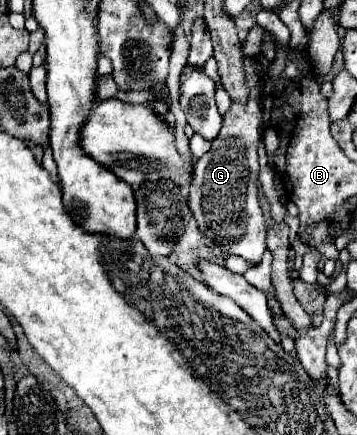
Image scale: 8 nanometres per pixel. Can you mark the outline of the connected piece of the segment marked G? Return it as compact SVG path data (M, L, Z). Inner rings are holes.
M245 56L245 74L249 86L249 102L245 106L231 104L231 110L223 118L223 128L211 144L211 150L195 162L195 180L189 186L189 208L201 228L201 232L213 240L225 254L235 254L251 264L259 264L267 250L267 226L263 212L259 210L259 126L261 126L261 76L255 70L255 60Z

